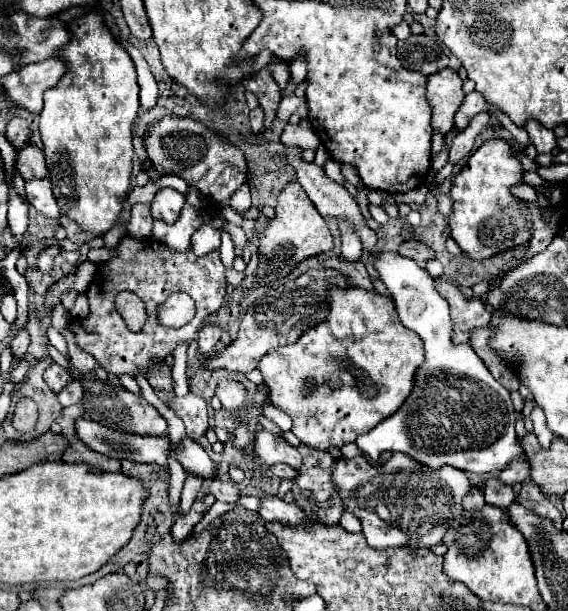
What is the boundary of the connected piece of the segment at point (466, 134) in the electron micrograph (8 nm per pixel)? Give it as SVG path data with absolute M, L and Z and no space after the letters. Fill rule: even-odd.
M486 112L476 115L464 131L460 131L450 147L450 161L458 163L460 159L468 157L472 151L476 136L480 133L482 128L490 126L490 115Z

